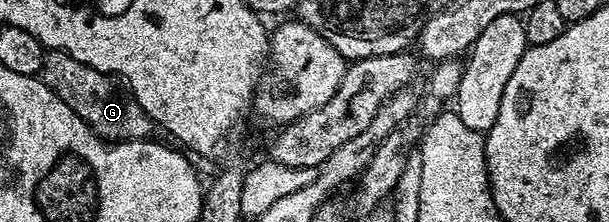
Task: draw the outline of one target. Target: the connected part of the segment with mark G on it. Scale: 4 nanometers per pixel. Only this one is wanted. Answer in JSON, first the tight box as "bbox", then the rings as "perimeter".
{"bbox":[39,51,154,143],"perimeter":[[[49,51],[39,78],[104,142],[126,143],[132,139],[148,139],[151,135],[149,130],[154,130],[153,120],[122,80],[83,65],[67,53]]]}

